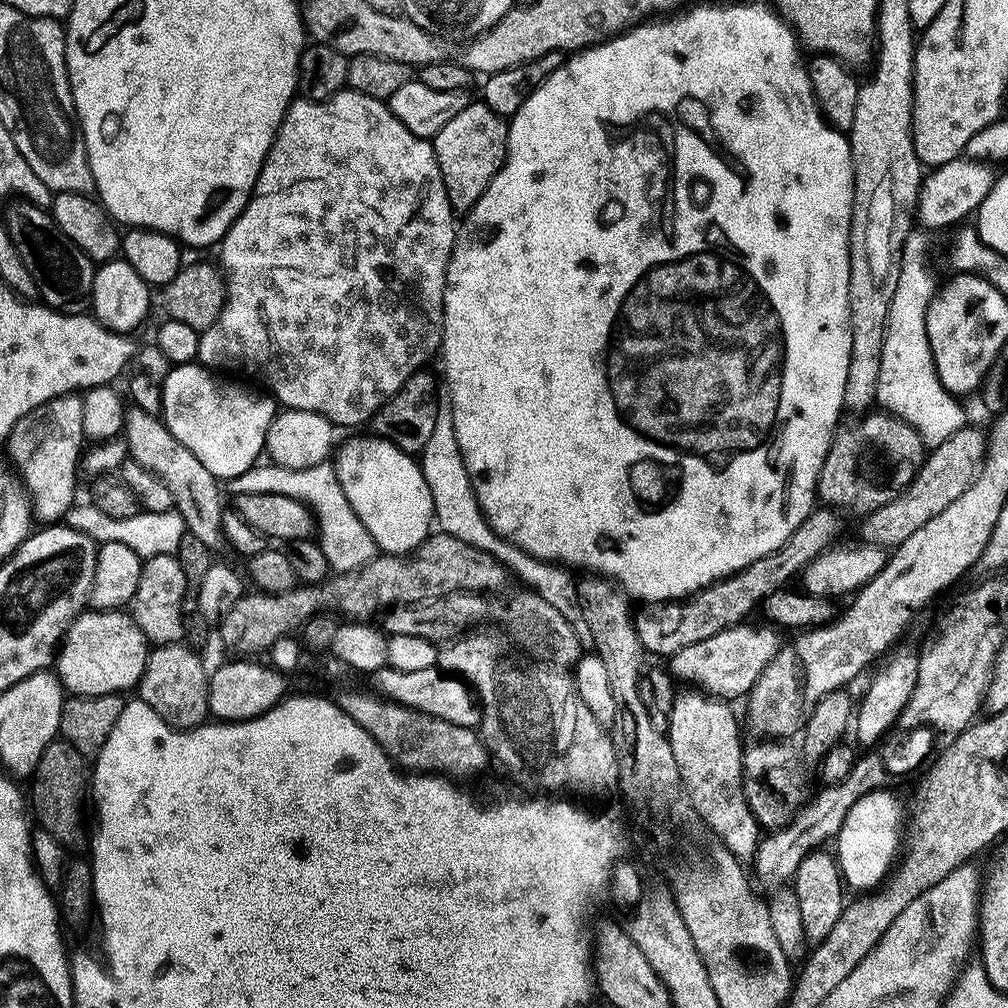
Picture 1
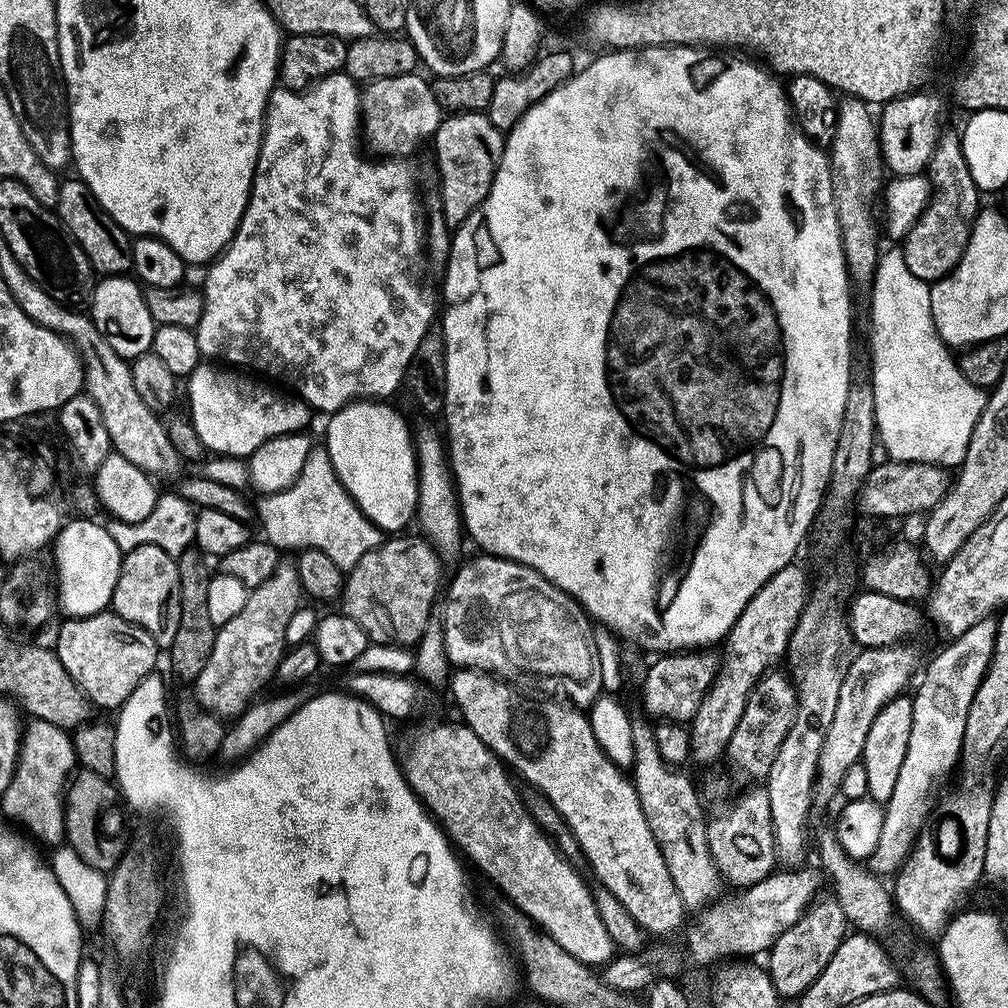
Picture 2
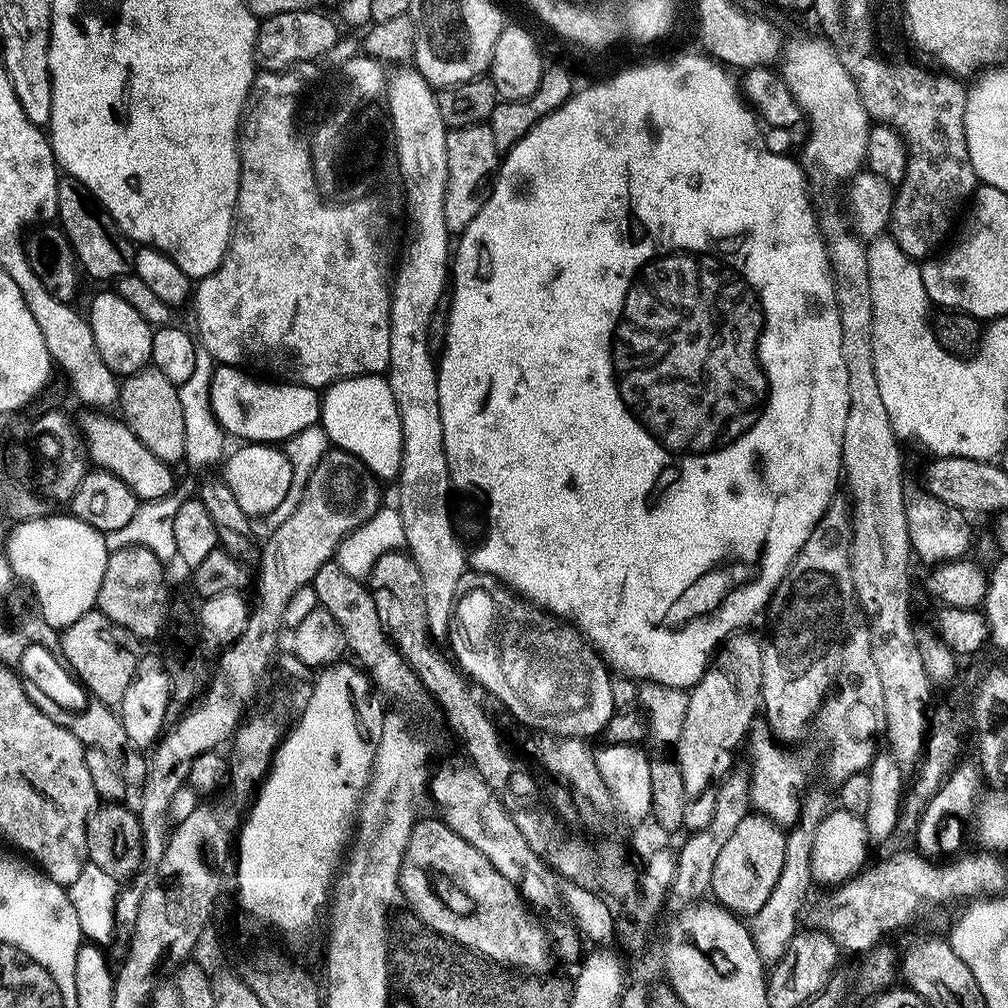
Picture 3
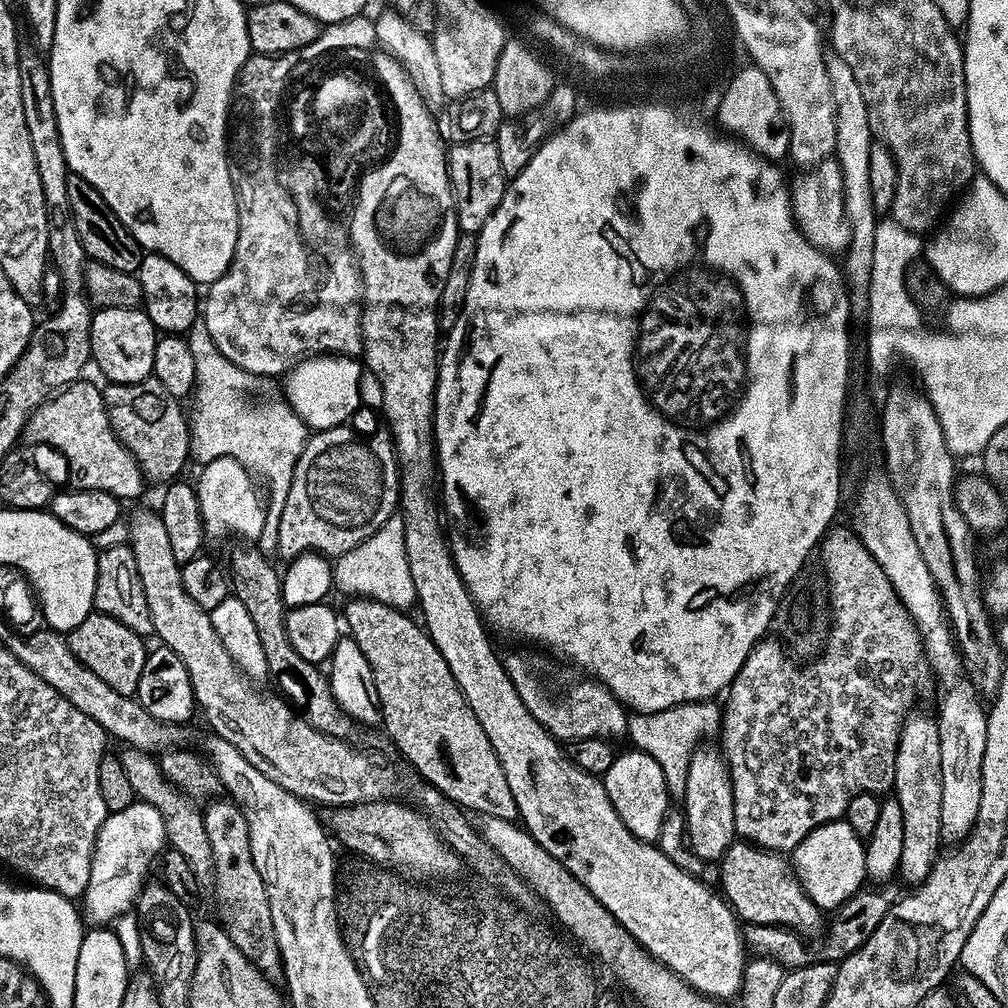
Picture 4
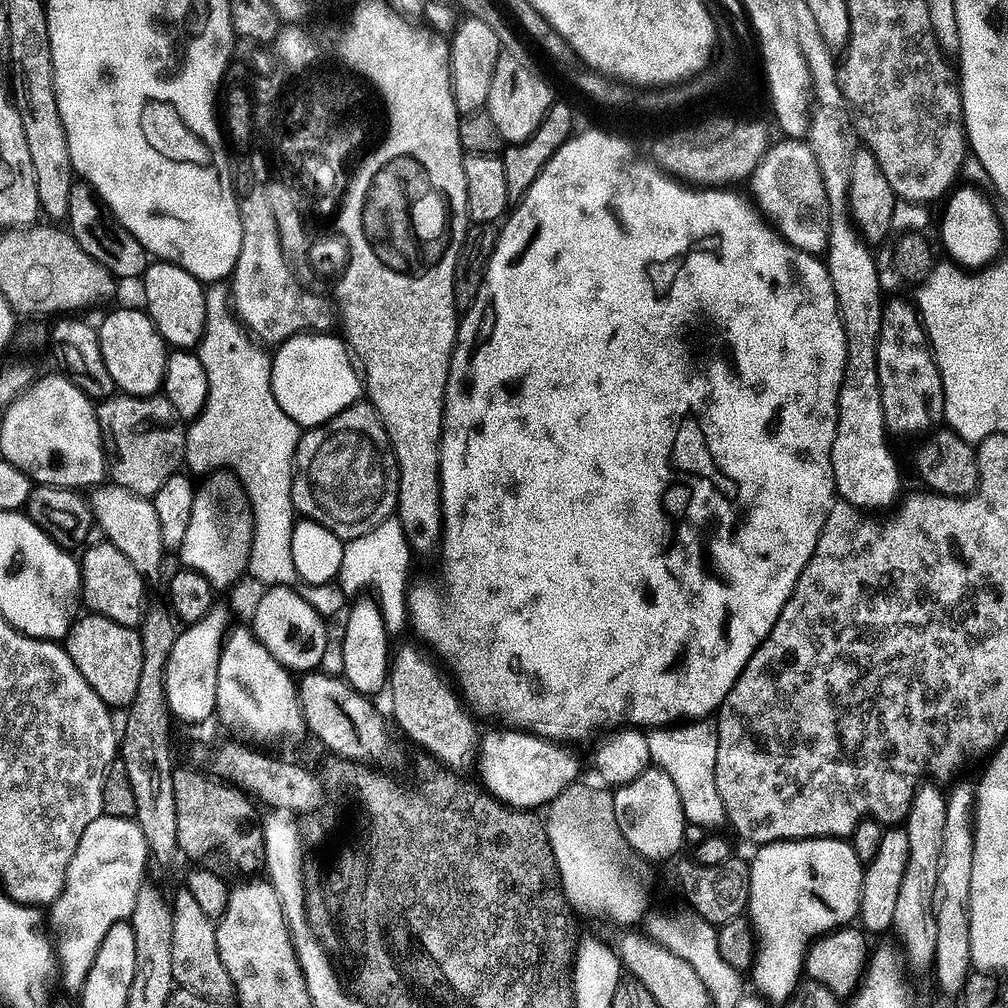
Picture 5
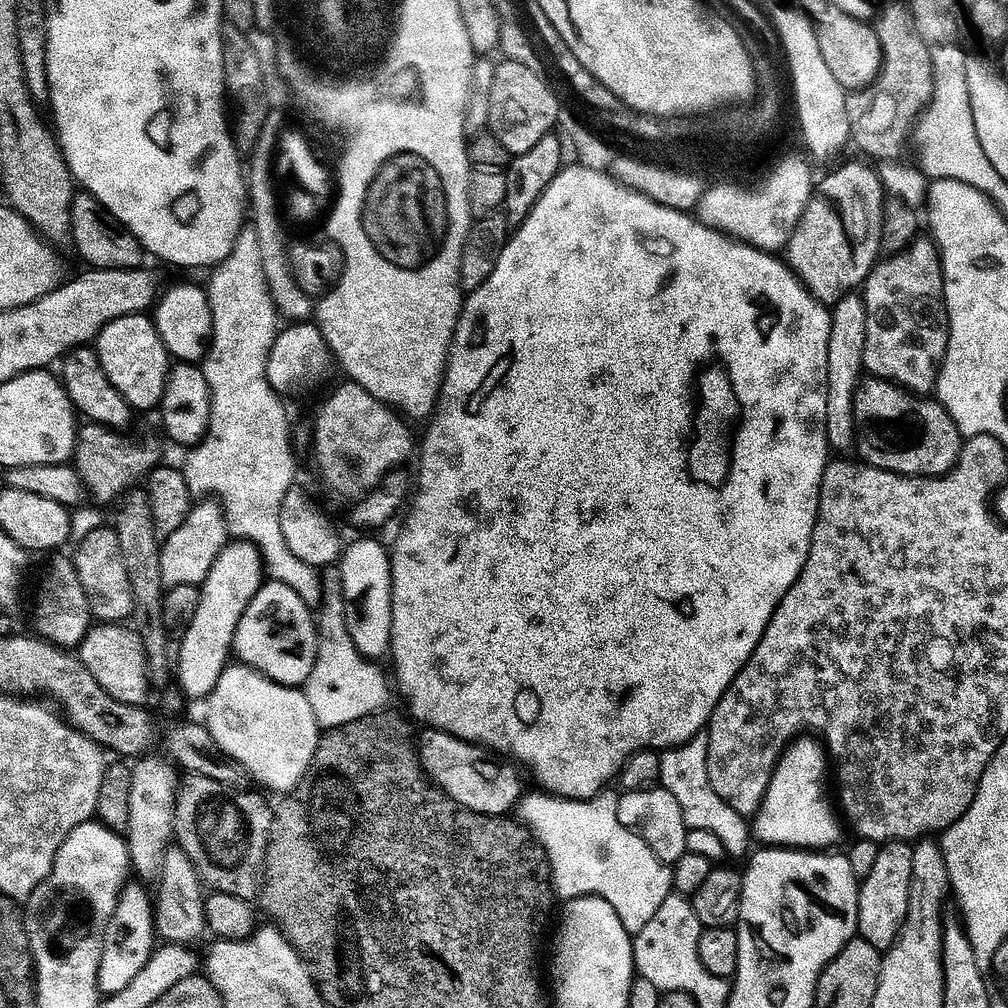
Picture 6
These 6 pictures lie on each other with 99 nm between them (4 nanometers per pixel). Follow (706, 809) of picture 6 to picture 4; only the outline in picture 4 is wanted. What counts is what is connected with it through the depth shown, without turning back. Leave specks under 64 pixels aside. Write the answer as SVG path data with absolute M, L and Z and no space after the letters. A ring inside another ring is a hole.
M704 700L700 704L679 704L665 712L654 714L629 715L627 739L632 739L631 747L637 752L644 752L662 768L666 786L671 799L683 801L688 793L688 779L690 778L690 762L694 754L699 752L702 745L711 736L721 733L724 713L721 705L711 700Z

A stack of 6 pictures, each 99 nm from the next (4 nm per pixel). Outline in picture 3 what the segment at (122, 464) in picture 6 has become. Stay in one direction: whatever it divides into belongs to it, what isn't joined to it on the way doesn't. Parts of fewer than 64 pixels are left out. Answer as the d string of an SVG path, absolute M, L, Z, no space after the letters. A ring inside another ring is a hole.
M145 370L127 377L120 390L118 408L124 411L123 423L142 441L146 450L150 450L150 454L157 456L163 464L176 466L185 459L186 418L183 417L180 388L172 384L166 374Z

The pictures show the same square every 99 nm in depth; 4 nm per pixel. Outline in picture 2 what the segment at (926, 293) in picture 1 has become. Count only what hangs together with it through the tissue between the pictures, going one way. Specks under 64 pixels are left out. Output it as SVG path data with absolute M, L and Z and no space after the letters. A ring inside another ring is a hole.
M896 248L896 250L886 251L879 257L879 262L873 273L874 286L872 288L872 308L870 310L870 322L872 324L872 332L870 334L870 346L872 348L872 376L870 375L870 383L874 390L874 402L876 403L876 430L878 433L879 443L888 451L887 459L898 464L939 464L941 468L949 470L959 469L960 465L964 463L966 454L970 450L970 442L974 438L974 430L978 426L978 422L984 413L984 407L988 404L988 396L985 389L974 386L967 378L960 373L957 361L951 360L947 356L949 353L945 350L943 345L940 345L939 337L930 334L927 327L920 328L919 324L910 322L906 325L906 312L910 311L912 319L916 320L920 316L922 310L922 291L924 285L920 280L914 278L910 274L909 267L906 266L905 254L903 249Z

